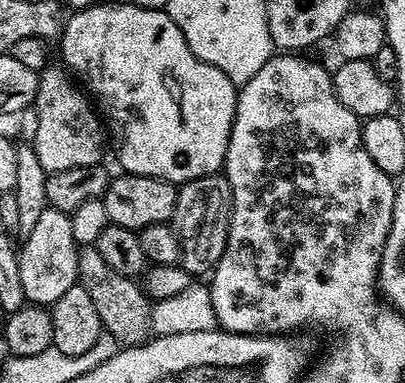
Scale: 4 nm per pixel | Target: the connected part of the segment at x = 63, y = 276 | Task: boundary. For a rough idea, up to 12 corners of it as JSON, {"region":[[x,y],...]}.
{"region":[[49,206],[25,233],[20,279],[52,306],[78,283],[80,246]]}

